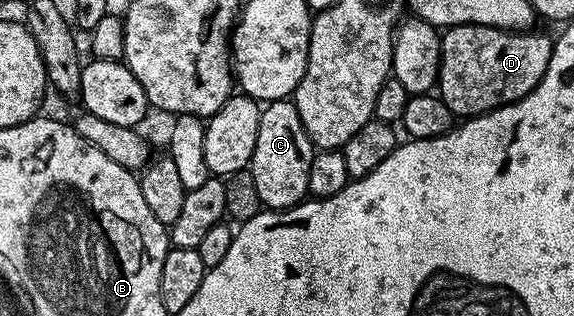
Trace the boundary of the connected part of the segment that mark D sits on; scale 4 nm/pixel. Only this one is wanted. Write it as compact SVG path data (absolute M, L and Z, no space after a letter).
M453 25L442 34L440 43L440 65L437 82L437 95L449 107L449 111L459 119L478 117L502 105L520 101L545 75L551 58L552 38L536 31L516 31L498 29L488 25Z

